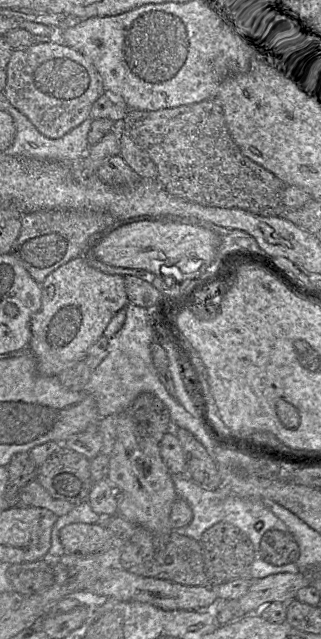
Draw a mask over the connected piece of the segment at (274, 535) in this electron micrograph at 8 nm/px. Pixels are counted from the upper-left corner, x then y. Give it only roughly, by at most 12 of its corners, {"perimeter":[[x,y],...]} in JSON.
{"perimeter":[[268,530],[259,551],[276,566],[296,563],[299,546],[289,531]]}

